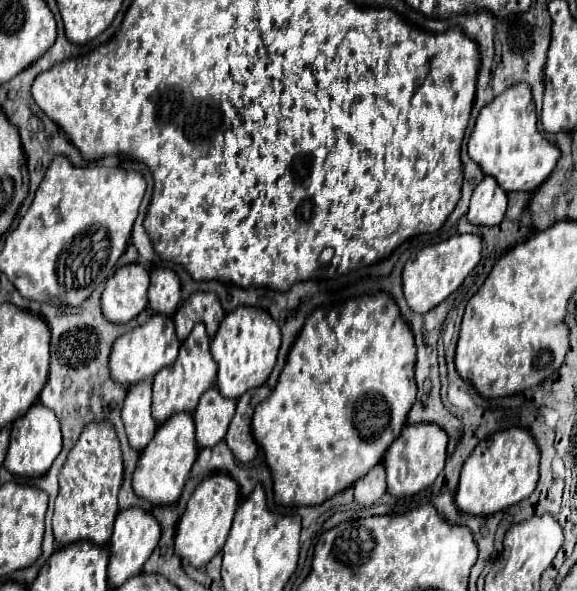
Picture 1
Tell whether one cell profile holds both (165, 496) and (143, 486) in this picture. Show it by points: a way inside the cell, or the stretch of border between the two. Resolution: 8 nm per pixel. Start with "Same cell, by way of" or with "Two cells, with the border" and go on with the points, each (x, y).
Same cell, by way of (157, 493)

